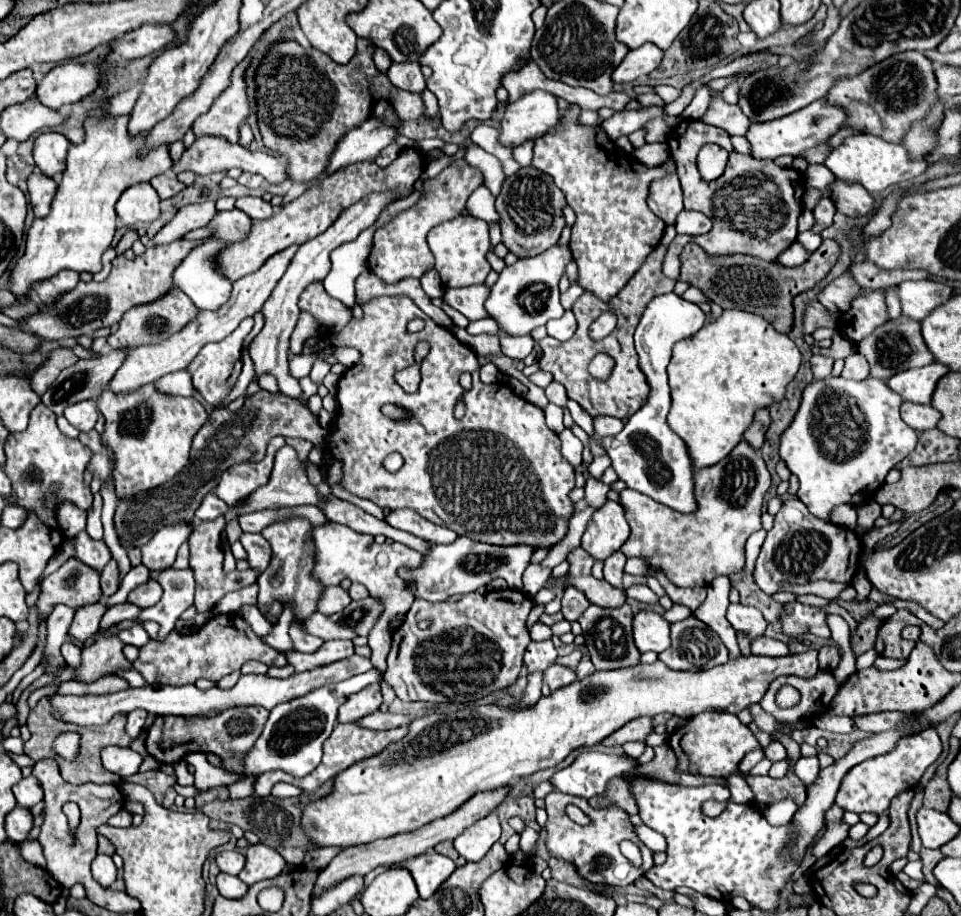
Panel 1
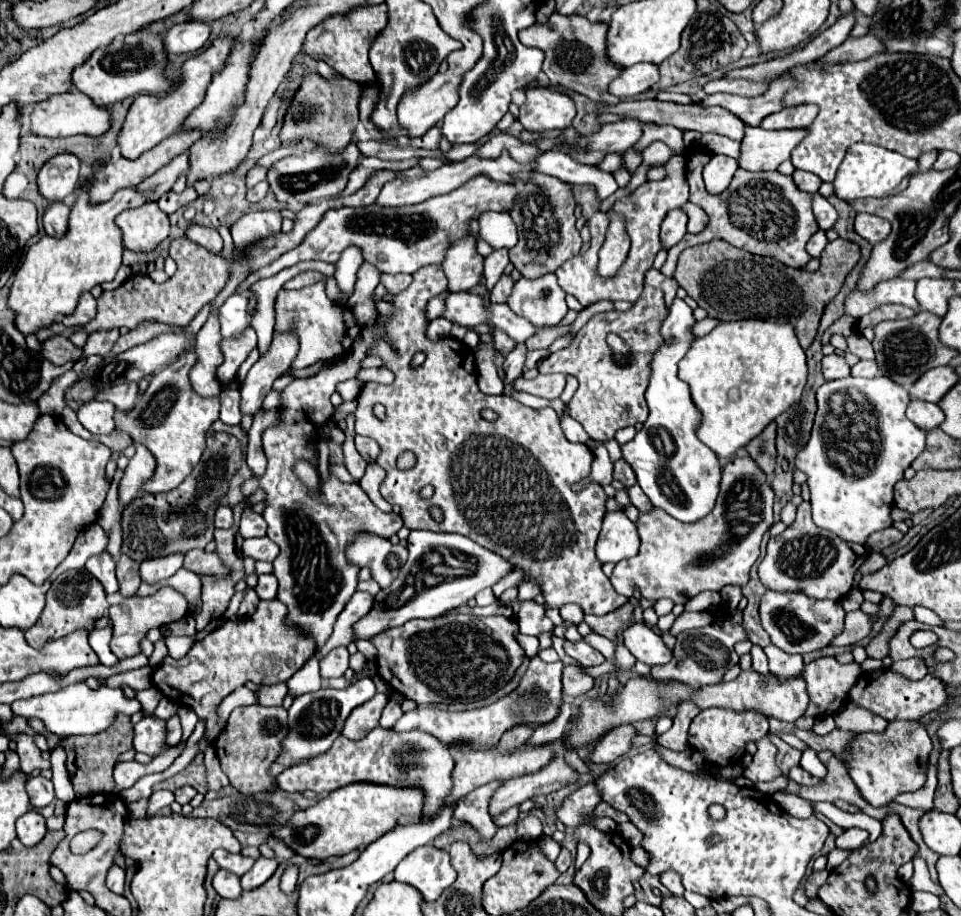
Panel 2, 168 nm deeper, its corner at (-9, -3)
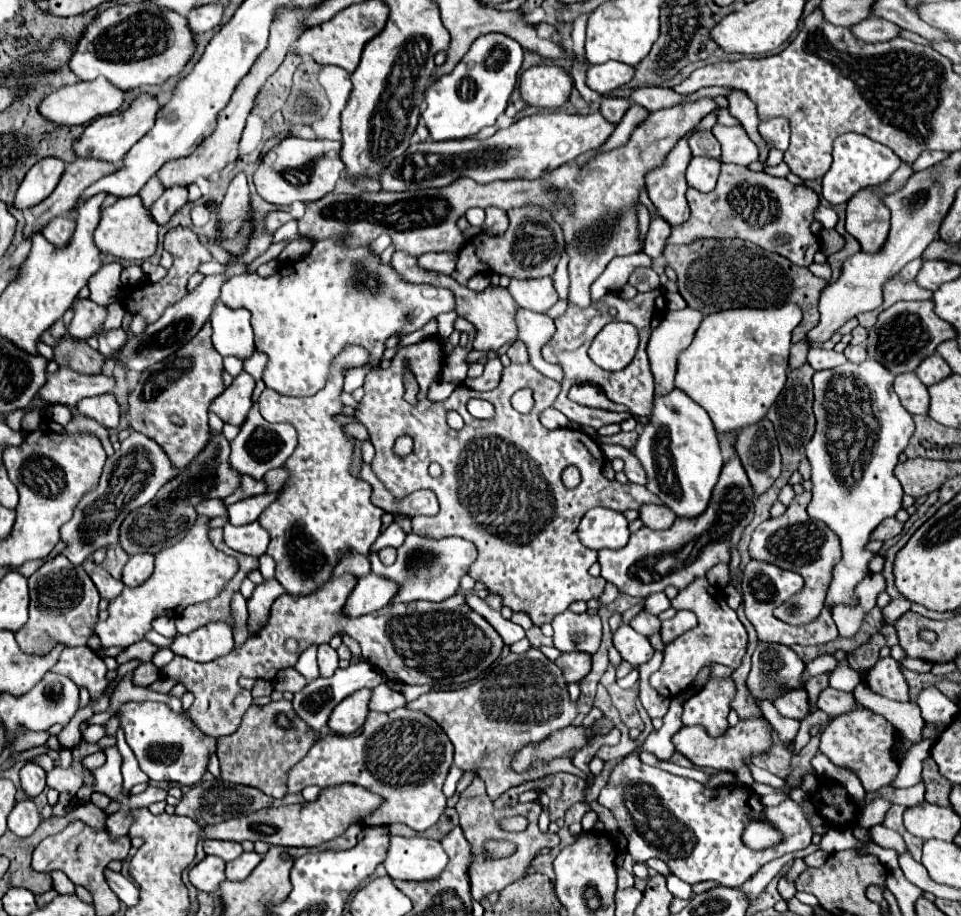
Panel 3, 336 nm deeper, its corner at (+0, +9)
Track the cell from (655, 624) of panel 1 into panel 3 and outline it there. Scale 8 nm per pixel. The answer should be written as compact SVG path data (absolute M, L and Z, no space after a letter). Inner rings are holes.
M620 625L620 629L614 633L614 647L620 651L622 659L634 667L646 663L654 655L648 637L640 635L630 625Z

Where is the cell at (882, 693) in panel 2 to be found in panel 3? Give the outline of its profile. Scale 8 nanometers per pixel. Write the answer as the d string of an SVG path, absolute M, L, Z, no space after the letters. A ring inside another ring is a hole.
M892 657L880 659L868 673L866 673L866 685L888 699L894 701L910 701L908 685L904 681L904 675L900 673L898 663Z

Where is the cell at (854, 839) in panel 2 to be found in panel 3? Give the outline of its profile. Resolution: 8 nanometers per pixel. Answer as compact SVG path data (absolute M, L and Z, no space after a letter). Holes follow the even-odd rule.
M811 843L806 849L786 854L784 857L780 857L780 859L774 859L774 861L766 863L754 877L750 877L740 889L746 889L746 891L750 891L750 893L754 893L754 895L758 897L758 895L764 891L764 887L778 875L778 871L780 871L784 865L797 858L804 858L818 849L819 845Z

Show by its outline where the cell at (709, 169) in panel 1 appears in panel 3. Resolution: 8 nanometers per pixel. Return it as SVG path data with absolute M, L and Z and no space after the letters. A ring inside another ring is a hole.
M708 157L690 159L686 169L686 183L700 193L710 193L716 185L720 165L722 163L718 159L708 159Z

